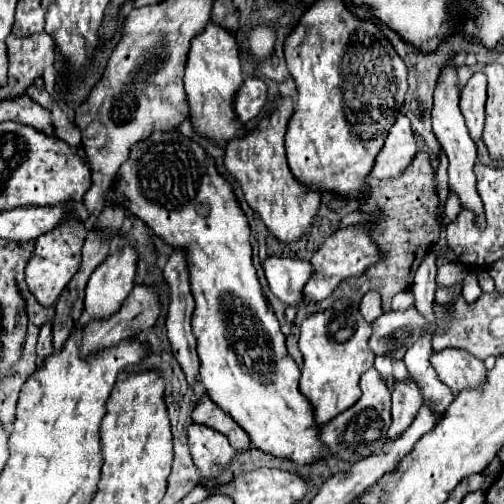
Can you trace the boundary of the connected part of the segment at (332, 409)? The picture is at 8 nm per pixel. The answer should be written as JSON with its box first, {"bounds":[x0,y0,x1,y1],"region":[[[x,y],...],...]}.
{"bounds":[300,297,374,427],"region":[[[338,297],[328,309],[306,317],[300,325],[300,351],[304,355],[300,391],[314,405],[314,419],[322,427],[360,399],[360,375],[374,365],[374,353],[368,345],[370,323],[364,321],[358,307]]]}

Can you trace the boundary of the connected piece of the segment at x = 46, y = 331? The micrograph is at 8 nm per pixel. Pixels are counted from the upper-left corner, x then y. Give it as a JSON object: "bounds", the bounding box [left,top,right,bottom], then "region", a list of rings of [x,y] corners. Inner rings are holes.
{"bounds":[36,325,54,361],"region":[[[44,325],[40,329],[40,337],[38,337],[38,345],[36,345],[36,355],[38,355],[40,361],[44,361],[52,353],[54,353],[54,347],[52,347],[52,329],[50,329],[50,325]]]}

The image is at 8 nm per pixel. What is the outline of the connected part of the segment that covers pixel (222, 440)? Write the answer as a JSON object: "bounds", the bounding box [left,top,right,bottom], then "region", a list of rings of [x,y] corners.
{"bounds":[188,423,236,479],"region":[[[198,423],[188,427],[188,447],[202,479],[218,477],[236,457],[236,451],[222,433]]]}

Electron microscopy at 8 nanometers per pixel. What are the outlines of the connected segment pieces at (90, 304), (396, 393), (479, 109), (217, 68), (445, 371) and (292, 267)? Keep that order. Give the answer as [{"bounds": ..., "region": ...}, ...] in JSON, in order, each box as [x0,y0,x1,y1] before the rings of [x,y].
[{"bounds":[86,245,136,319],"region":[[[126,245],[116,253],[108,255],[102,265],[96,267],[88,285],[86,285],[86,313],[92,319],[104,319],[116,313],[128,293],[134,287],[136,275],[136,251]]]},{"bounds":[388,379,424,439],"region":[[[394,379],[392,383],[392,425],[388,429],[388,439],[396,439],[404,429],[410,427],[418,409],[422,407],[424,397],[420,397],[420,389],[416,389],[416,379]]]},{"bounds":[460,73,486,141],"region":[[[474,73],[470,81],[462,87],[462,95],[460,95],[460,111],[466,119],[466,125],[474,141],[482,137],[484,101],[486,101],[486,77],[484,73]]]},{"bounds":[184,23,244,141],"region":[[[208,23],[200,35],[196,35],[190,43],[184,87],[188,93],[192,125],[200,135],[218,141],[230,141],[234,137],[244,135],[244,127],[236,121],[232,101],[242,85],[242,71],[240,71],[240,57],[238,57],[238,43],[236,37],[224,29],[222,25]]]},{"bounds":[432,349,486,395],"region":[[[442,349],[432,353],[432,367],[454,395],[466,387],[480,387],[486,381],[484,363],[464,349]]]},{"bounds":[262,257,312,305],"region":[[[268,257],[262,267],[270,291],[284,305],[298,305],[302,301],[302,287],[312,277],[312,265],[308,261],[290,257]]]}]

